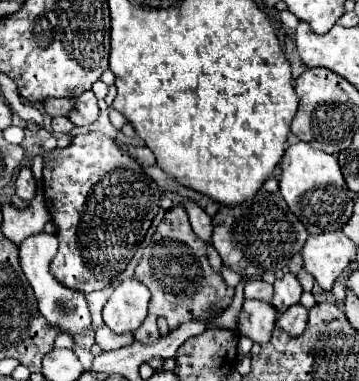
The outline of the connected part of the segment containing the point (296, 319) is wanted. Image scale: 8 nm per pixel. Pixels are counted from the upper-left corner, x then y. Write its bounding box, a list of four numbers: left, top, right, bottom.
[276,303,308,337]

